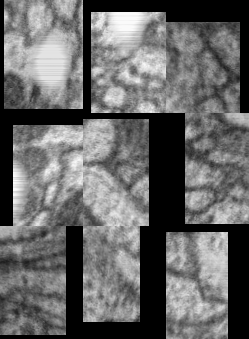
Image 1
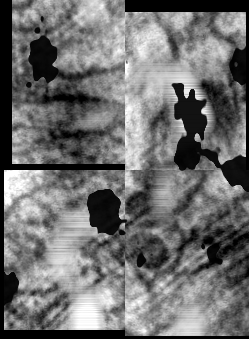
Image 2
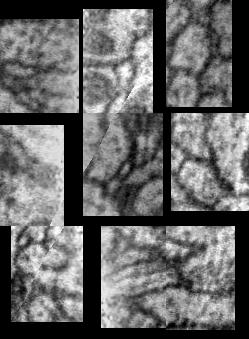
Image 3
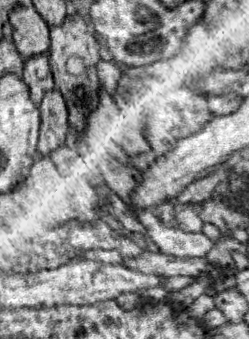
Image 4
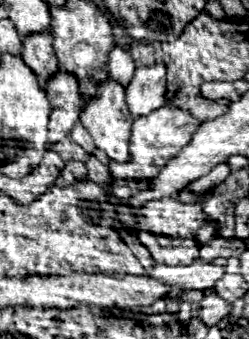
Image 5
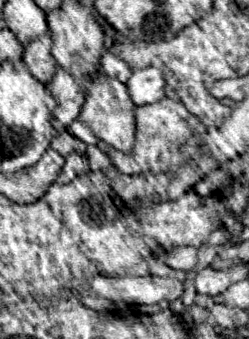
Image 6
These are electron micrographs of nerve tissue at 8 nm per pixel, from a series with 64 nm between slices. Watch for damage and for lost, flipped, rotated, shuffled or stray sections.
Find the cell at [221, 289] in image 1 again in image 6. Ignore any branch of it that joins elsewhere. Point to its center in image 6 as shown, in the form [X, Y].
[9, 125]

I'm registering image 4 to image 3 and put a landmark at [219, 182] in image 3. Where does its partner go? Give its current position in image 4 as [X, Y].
[20, 186]

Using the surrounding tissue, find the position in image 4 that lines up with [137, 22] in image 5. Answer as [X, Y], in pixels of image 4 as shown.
[123, 41]

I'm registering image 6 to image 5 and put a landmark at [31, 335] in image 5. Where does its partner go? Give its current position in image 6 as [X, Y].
[38, 338]

